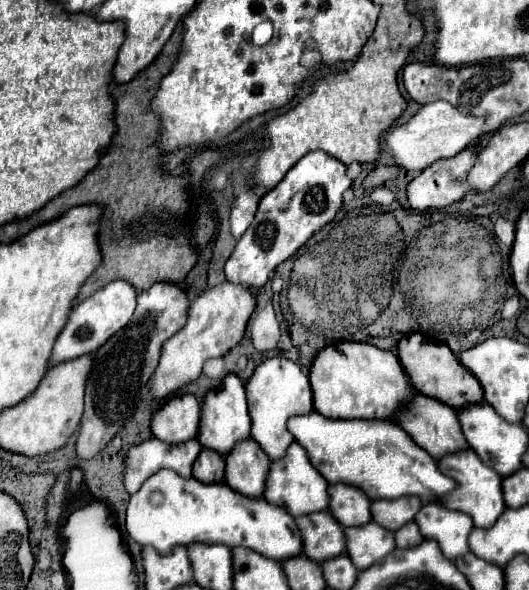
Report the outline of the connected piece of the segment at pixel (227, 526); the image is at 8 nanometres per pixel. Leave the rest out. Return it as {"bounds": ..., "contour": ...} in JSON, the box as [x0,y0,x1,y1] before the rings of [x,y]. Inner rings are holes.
{"bounds":[127,468,301,562],"contour":[[[167,468],[153,474],[131,496],[127,506],[127,532],[137,544],[149,544],[161,554],[169,554],[177,544],[187,546],[193,542],[221,542],[229,548],[245,546],[277,562],[301,554],[299,528],[285,508],[277,508],[265,498],[245,500],[245,496],[237,496],[227,484],[201,484],[195,478],[183,478]],[[153,492],[163,494],[163,502],[157,506],[149,500]]]}

